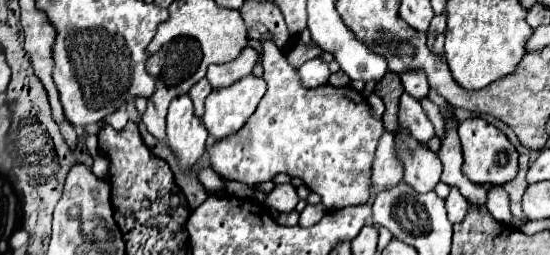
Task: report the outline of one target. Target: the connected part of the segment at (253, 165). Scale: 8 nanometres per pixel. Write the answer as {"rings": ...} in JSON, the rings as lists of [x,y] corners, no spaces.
{"rings":[[[265,40],[261,44],[265,68],[263,80],[267,82],[267,94],[263,96],[263,102],[259,102],[255,114],[247,120],[247,126],[239,130],[239,134],[221,138],[209,148],[211,168],[223,180],[243,182],[251,188],[257,188],[261,182],[269,182],[277,174],[285,172],[293,178],[301,178],[311,192],[317,192],[327,210],[337,210],[351,204],[365,204],[371,196],[371,164],[375,158],[375,148],[383,134],[381,120],[371,114],[365,96],[361,92],[355,92],[351,86],[335,88],[331,84],[323,84],[317,88],[305,88],[301,84],[299,72],[287,62],[275,42]]]}

